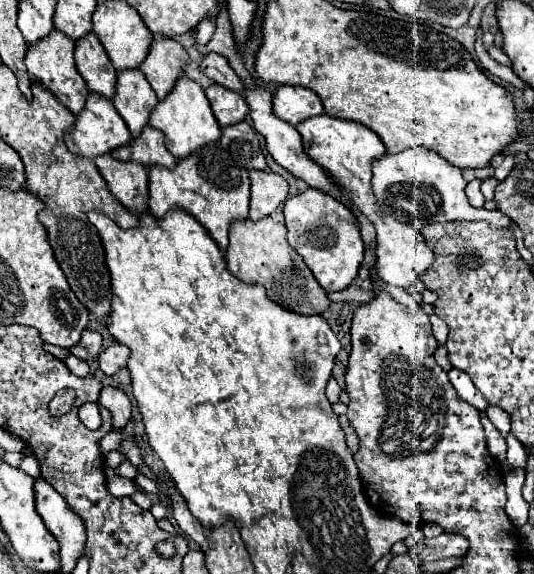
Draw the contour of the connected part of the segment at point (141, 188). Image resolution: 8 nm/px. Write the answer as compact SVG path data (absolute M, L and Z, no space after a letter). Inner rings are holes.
M110 154L98 156L94 160L102 178L106 180L110 192L134 214L148 210L148 172L140 162L120 162Z

